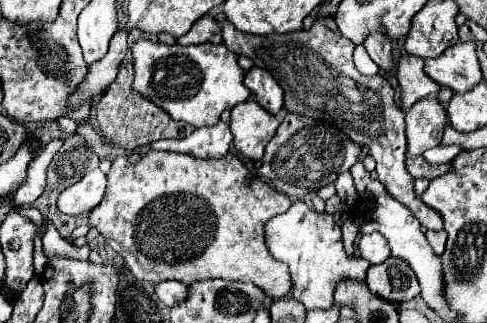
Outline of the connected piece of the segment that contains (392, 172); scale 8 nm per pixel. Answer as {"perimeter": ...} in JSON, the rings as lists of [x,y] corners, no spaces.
{"perimeter":[[[317,17],[313,21],[313,27],[307,31],[293,31],[283,35],[269,33],[263,37],[243,33],[229,21],[225,21],[221,27],[223,41],[229,51],[247,55],[257,67],[263,67],[277,79],[277,83],[285,91],[283,111],[313,119],[325,119],[337,125],[353,143],[367,147],[377,161],[375,171],[385,189],[397,201],[401,201],[423,227],[433,231],[443,229],[441,215],[421,201],[413,187],[415,179],[405,167],[405,121],[403,111],[395,103],[393,85],[381,73],[365,77],[355,69],[351,57],[355,45],[341,35],[333,17]]]}

